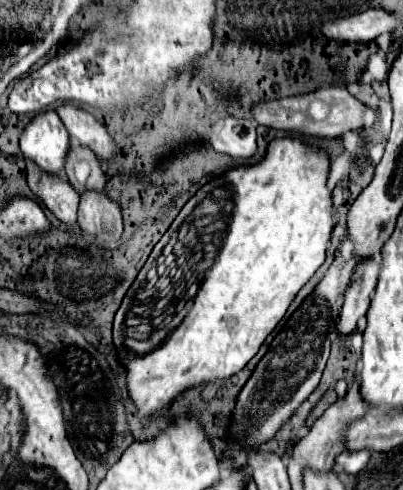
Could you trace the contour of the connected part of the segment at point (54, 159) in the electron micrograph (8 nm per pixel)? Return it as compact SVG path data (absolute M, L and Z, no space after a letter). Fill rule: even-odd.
M55 111L37 115L21 135L21 151L45 173L59 175L69 153L69 135Z

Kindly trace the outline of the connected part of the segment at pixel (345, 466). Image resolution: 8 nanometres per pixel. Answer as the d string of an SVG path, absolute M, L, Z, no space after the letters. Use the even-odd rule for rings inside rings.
M343 451L337 455L335 463L345 471L345 473L359 473L369 461L369 451Z

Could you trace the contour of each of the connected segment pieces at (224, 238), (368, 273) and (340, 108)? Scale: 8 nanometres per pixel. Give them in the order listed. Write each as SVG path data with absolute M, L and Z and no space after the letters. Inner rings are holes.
M275 139L269 143L267 155L261 163L251 165L251 167L229 169L221 177L215 177L209 183L205 183L185 203L185 207L181 209L177 219L171 223L167 233L161 237L161 241L151 251L147 263L139 271L133 285L129 287L121 307L115 313L115 321L113 321L113 345L117 351L119 363L125 365L125 371L127 371L127 393L143 421L147 421L153 413L161 411L163 407L171 405L181 393L185 393L189 389L205 387L205 385L211 385L221 379L229 379L229 377L237 375L249 363L249 359L259 351L265 337L275 329L275 325L281 321L281 317L289 309L297 291L309 281L309 277L325 261L325 249L327 249L327 243L329 243L329 237L333 231L333 221L331 221L331 213L329 213L333 203L331 203L331 191L327 189L327 177L329 177L329 159L323 151L305 147L299 139Z
M375 261L361 263L361 267L357 269L357 279L353 279L353 283L347 287L345 303L343 303L343 317L337 325L337 337L341 343L345 341L345 337L355 333L357 319L367 315L371 295L377 287L377 277L379 277L379 273L377 273Z
M329 87L319 89L301 97L285 97L267 101L253 109L253 117L259 125L267 125L281 131L291 131L299 135L313 135L313 137L341 137L347 131L355 131L363 127L363 113L365 105L359 103L347 89Z

